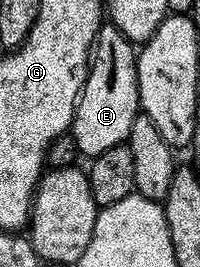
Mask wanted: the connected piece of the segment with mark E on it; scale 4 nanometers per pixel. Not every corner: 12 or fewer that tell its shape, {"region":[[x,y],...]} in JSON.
{"region":[[95,35],[69,136],[87,158],[141,115],[136,45]]}

